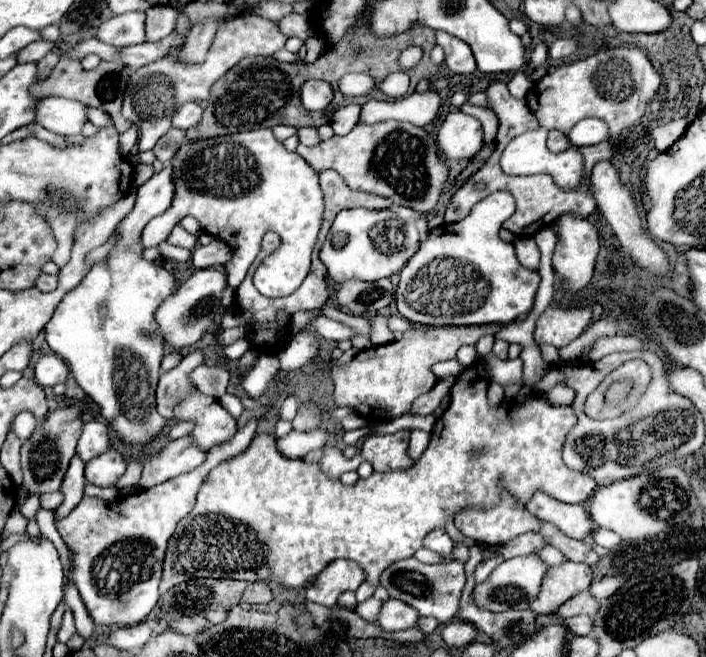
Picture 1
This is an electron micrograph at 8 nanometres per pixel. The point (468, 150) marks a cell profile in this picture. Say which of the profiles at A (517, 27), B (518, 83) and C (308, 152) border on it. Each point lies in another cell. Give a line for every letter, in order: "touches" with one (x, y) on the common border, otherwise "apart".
A: apart
B: apart
C: touches (438, 149)

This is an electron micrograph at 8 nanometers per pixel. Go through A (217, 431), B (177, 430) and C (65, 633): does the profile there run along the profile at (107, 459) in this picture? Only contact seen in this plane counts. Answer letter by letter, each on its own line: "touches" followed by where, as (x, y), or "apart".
A: apart
B: apart
C: apart

